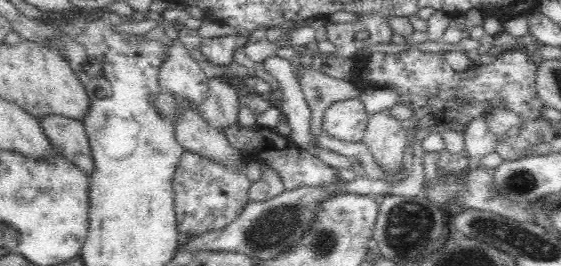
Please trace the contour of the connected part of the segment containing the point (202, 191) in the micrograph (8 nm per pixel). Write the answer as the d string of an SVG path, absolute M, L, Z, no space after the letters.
M184 150L179 163L177 163L175 175L173 175L174 212L179 235L199 236L209 231L223 229L243 211L249 201L249 189L252 183L247 177L247 161L249 165L249 159L244 158L242 163L245 164L237 170L233 166L225 166L225 164L213 162L211 158L204 158Z

